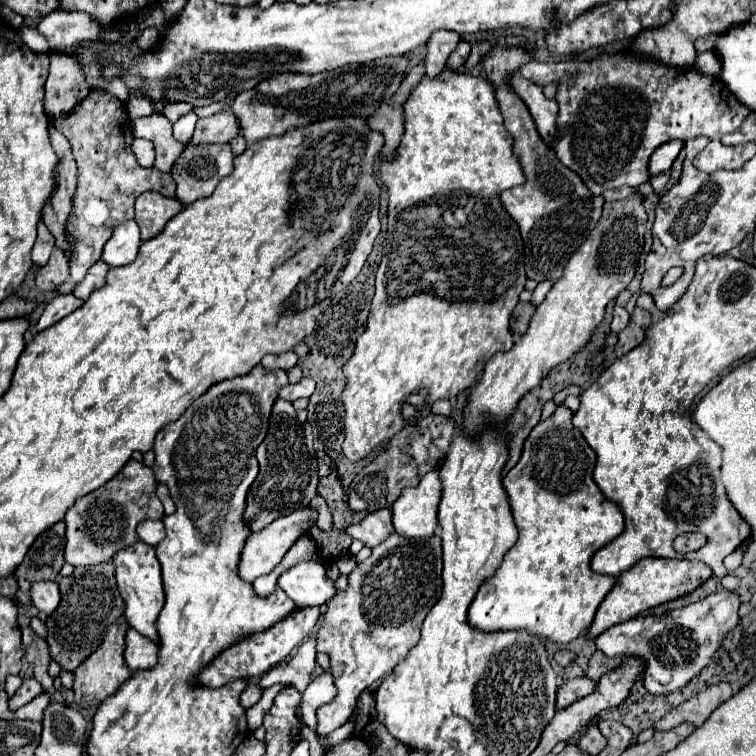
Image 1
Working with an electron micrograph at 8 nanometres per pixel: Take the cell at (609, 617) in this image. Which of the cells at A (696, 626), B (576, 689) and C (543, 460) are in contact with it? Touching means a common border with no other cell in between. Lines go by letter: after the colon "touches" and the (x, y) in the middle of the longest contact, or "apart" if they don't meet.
A: touches (616, 624)
B: apart
C: touches (602, 602)

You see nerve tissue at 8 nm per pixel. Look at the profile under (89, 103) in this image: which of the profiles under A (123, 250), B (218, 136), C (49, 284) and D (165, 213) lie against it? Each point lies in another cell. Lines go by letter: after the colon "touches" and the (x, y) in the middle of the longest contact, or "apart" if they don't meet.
A: touches (111, 235)
B: apart
C: touches (69, 274)
D: touches (149, 191)

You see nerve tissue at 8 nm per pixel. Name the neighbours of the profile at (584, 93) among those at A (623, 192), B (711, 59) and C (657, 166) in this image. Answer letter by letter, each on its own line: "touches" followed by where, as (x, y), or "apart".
A: touches (619, 187)
B: touches (704, 74)
C: touches (657, 149)

